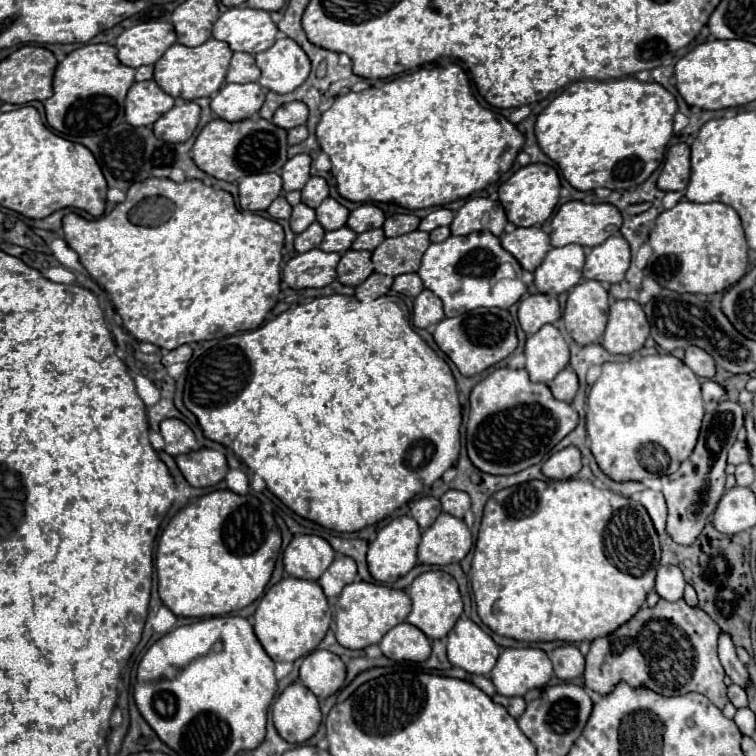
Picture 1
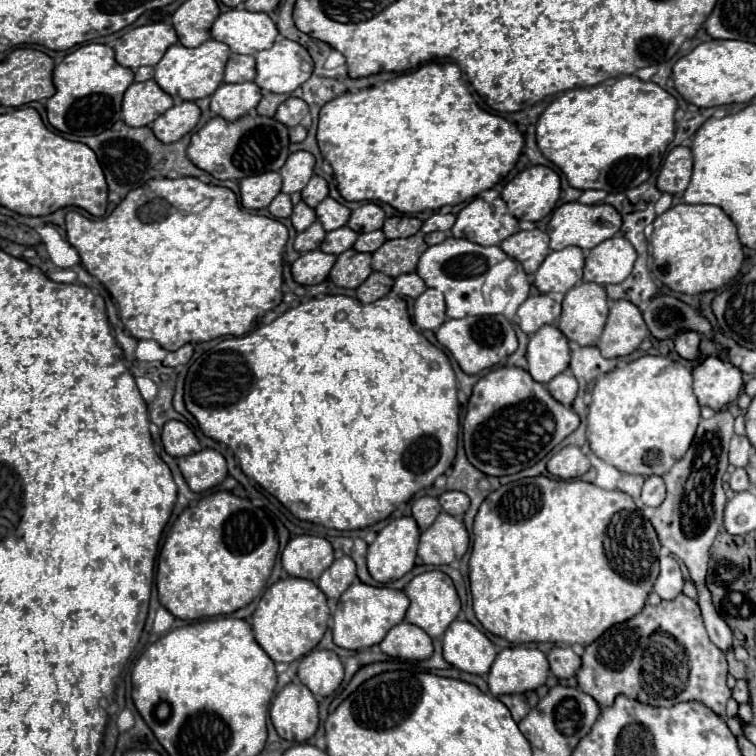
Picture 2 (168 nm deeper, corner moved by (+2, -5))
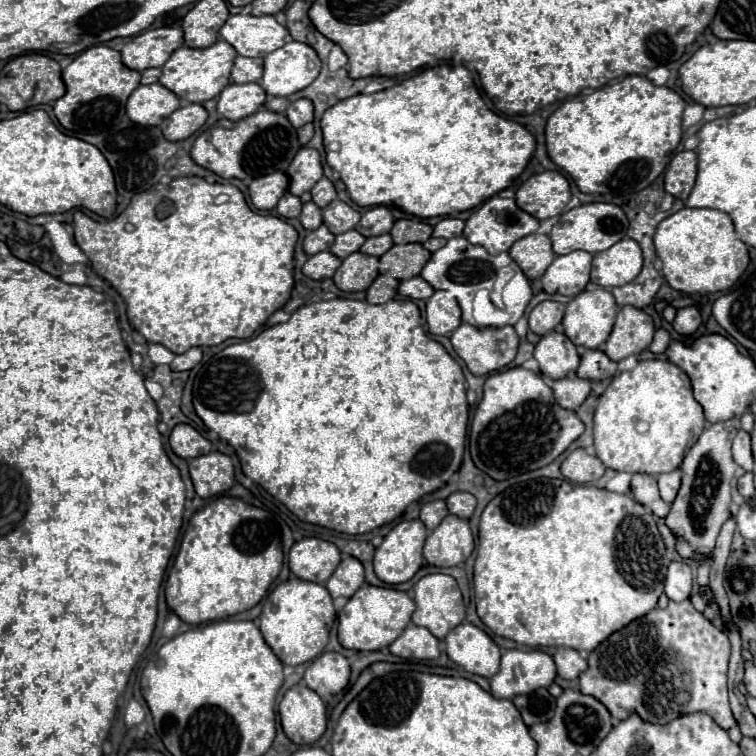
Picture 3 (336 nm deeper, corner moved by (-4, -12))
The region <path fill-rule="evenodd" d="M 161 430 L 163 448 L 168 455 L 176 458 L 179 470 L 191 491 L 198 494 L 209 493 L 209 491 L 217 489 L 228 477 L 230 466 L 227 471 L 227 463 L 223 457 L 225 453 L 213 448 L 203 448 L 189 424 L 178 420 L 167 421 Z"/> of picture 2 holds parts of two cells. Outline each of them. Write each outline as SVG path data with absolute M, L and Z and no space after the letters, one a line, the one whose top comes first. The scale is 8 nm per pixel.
M167 421L161 430L163 448L173 458L192 455L203 448L189 424L182 421Z
M202 448L198 453L192 453L192 455L181 456L176 458L179 466L179 470L187 483L187 486L191 491L198 494L209 493L218 488L230 474L230 466L227 471L227 463L225 463L225 453L218 452L213 448Z

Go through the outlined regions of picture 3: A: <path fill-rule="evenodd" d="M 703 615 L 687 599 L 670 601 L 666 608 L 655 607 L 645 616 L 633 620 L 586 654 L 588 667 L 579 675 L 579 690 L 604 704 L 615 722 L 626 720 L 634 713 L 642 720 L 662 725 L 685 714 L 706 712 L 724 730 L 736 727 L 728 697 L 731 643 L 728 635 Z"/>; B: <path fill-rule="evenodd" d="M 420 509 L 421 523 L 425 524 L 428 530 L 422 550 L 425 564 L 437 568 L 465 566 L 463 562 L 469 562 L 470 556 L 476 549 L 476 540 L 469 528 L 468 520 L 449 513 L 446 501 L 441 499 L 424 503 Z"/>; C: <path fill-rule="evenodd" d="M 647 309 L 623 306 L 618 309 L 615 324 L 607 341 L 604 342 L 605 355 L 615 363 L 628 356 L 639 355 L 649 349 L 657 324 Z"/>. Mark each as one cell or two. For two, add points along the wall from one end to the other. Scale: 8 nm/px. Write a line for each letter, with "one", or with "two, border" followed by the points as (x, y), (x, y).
A: one
B: two, border (450, 513), (439, 523), (428, 533)
C: one

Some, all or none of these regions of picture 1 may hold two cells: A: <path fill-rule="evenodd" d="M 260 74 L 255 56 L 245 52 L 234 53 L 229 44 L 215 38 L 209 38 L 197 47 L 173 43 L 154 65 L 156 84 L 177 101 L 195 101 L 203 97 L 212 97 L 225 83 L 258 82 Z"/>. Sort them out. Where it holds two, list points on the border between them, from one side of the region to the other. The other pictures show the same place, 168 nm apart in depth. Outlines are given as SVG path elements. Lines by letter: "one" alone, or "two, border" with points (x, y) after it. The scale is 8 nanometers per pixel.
A: two, border (233, 52), (225, 75), (226, 82)

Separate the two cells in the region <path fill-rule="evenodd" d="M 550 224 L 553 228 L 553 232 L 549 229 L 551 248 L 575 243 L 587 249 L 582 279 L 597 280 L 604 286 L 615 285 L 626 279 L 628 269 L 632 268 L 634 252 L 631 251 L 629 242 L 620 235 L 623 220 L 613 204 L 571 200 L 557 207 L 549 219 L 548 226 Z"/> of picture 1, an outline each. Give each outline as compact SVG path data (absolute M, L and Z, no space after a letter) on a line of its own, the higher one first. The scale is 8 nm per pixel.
M571 200L557 207L554 215L549 219L553 232L549 229L550 247L567 246L575 243L589 250L603 244L607 238L620 235L623 220L619 210L606 202L585 203L584 201Z
M622 235L611 236L603 244L587 250L582 279L597 280L604 286L615 285L626 279L633 255Z

